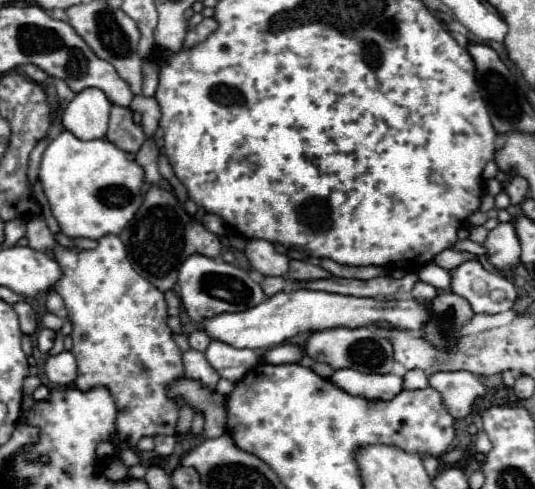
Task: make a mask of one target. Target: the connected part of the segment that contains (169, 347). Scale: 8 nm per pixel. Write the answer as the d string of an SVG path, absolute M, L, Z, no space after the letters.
M105 236L99 240L95 250L83 250L81 254L69 252L65 248L55 248L55 258L63 268L63 276L59 284L55 284L55 292L63 298L65 308L69 312L69 322L73 326L73 356L77 360L77 380L75 386L79 390L89 390L93 386L109 388L111 396L117 402L117 438L127 442L129 446L137 446L143 436L157 434L175 434L177 430L177 404L169 396L167 388L171 382L183 376L183 360L181 350L173 340L173 332L167 326L167 304L163 292L151 286L143 276L139 276L129 258L119 236Z

